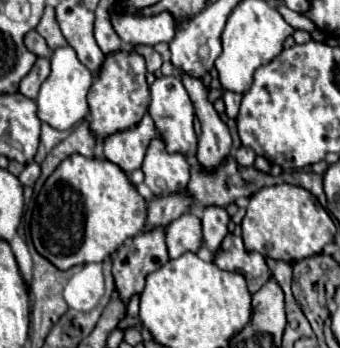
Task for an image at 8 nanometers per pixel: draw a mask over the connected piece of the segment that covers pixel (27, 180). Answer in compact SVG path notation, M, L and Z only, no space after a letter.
M32 161L32 163L28 163L26 169L18 175L18 179L20 179L22 185L30 185L30 187L32 187L32 185L36 183L36 179L40 177L40 173L42 173L42 171L40 171L40 165Z

